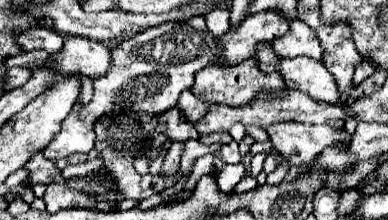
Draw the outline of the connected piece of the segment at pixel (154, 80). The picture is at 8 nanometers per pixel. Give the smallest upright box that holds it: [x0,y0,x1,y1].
[41,17,217,159]

